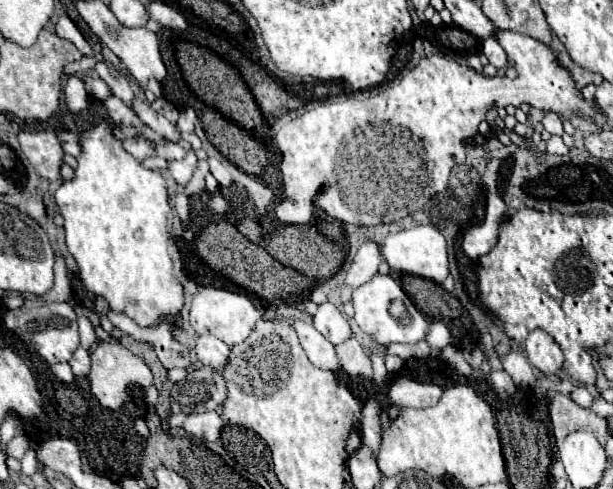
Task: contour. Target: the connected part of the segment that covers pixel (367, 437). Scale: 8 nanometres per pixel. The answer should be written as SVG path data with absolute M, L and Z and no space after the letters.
M369 399L361 411L361 435L363 441L373 449L373 453L379 453L381 443L381 427L379 427L379 403L375 399Z

